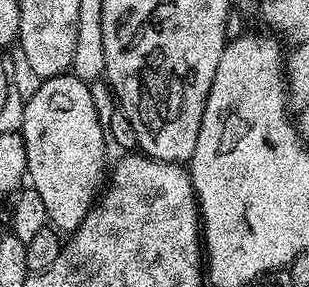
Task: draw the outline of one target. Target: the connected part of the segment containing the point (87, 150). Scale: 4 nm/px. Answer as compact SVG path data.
M61 75L59 77L49 77L41 80L40 85L36 89L36 94L28 101L28 106L24 109L24 129L22 128L22 136L26 143L26 163L28 164L27 180L30 182L31 188L38 191L38 195L42 195L42 204L46 206L46 215L48 216L48 225L57 231L71 231L77 229L82 223L82 219L86 219L86 215L92 210L94 202L98 197L98 190L101 188L100 180L105 180L106 165L104 169L104 141L106 145L106 129L102 124L102 113L96 110L96 101L92 98L92 93L85 82L80 81L75 75Z

